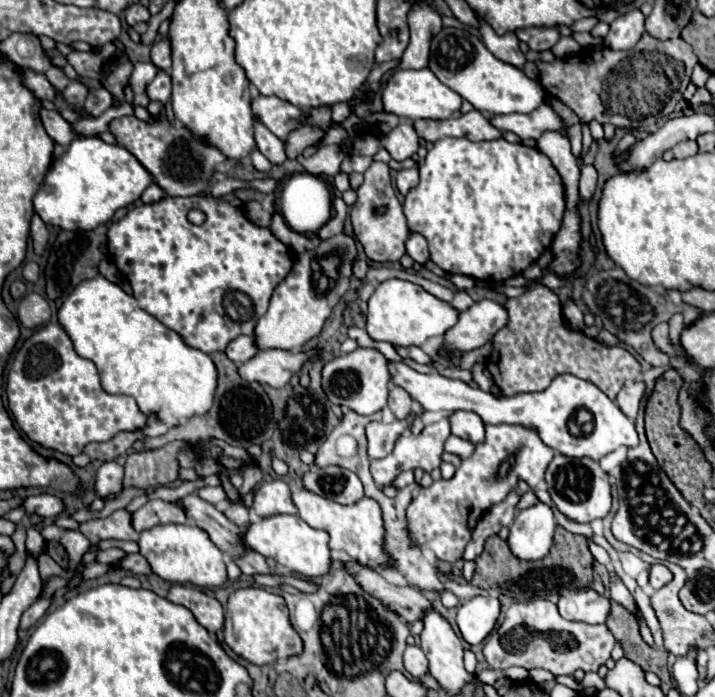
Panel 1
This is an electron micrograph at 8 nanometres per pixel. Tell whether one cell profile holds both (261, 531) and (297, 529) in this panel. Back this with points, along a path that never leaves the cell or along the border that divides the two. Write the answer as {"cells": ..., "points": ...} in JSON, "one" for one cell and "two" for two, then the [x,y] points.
{"cells":"one","points":[[279,539]]}

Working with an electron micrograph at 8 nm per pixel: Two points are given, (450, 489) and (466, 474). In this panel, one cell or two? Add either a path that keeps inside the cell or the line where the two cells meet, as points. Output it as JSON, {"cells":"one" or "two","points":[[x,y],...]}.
{"cells":"one","points":[[458,482]]}

